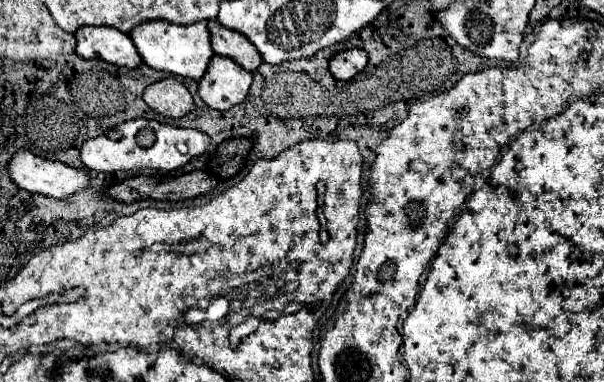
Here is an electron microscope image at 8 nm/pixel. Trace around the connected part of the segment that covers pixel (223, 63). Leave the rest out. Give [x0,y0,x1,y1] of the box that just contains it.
[199,55,253,111]

